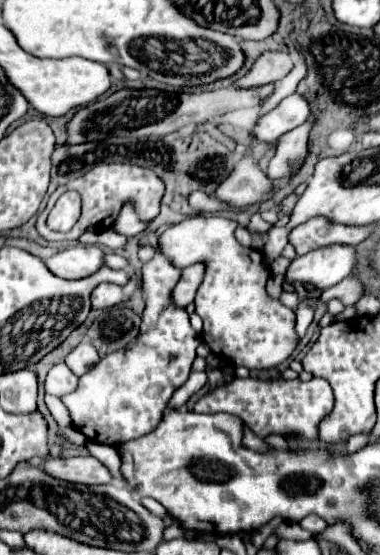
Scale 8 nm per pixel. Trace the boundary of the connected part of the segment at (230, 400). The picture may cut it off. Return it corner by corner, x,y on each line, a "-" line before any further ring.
238,379
232,383
210,391
196,405
196,413
230,413
240,417
258,437
278,433
278,435
300,435
304,439
316,439
316,425
334,405
334,395
326,379
310,379
302,383
300,379
288,381
256,381
256,379

